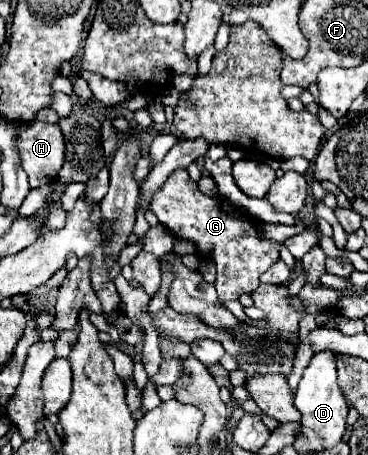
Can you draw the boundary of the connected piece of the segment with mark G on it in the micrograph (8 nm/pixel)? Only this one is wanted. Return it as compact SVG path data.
M187 169L171 173L163 189L153 195L151 209L163 227L167 227L175 237L195 243L199 257L215 263L217 279L213 285L219 295L219 305L235 301L243 293L253 293L261 285L261 273L279 261L279 243L263 237L257 223L227 203L227 199L219 195L203 195L197 189L197 183L189 177Z

